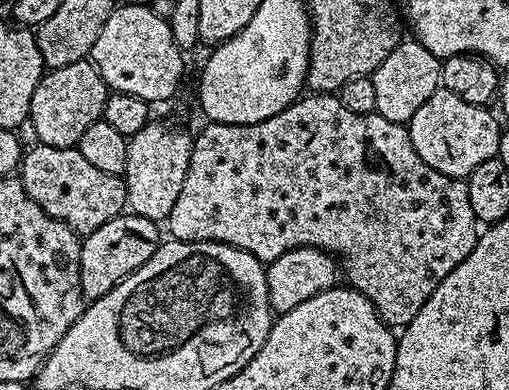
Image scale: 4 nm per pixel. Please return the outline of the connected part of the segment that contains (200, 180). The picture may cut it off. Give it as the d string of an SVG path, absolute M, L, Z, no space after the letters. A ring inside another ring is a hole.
M304 95L290 107L278 111L278 115L274 115L262 123L253 125L208 123L205 126L200 134L198 132L195 134L192 142L192 166L186 171L185 189L178 195L180 202L176 204L174 220L171 222L171 224L173 223L172 229L176 232L173 234L177 238L234 239L234 244L242 251L250 251L250 255L268 261L277 261L282 255L286 255L286 251L294 251L302 247L323 249L325 253L331 253L338 259L343 280L345 277L348 280L345 282L351 288L357 289L362 295L366 295L366 299L370 299L370 303L374 303L378 315L389 327L408 325L410 319L414 319L414 315L418 315L418 311L422 311L426 299L430 299L430 295L434 295L438 283L442 283L442 279L446 279L446 275L450 275L450 271L454 271L454 267L458 267L458 263L462 263L462 259L466 259L466 255L470 255L470 251L474 251L478 236L478 222L474 215L474 207L470 207L467 180L434 171L434 167L427 165L418 155L418 151L414 151L414 143L410 139L407 128L386 119L378 112L346 111L346 107L342 107L339 96L336 95ZM260 161L268 161L268 169L263 169ZM199 201L205 201L208 205L199 209L196 206ZM200 213L208 221L200 221ZM259 225L264 228L260 233L261 241L248 234L248 229L256 229Z

